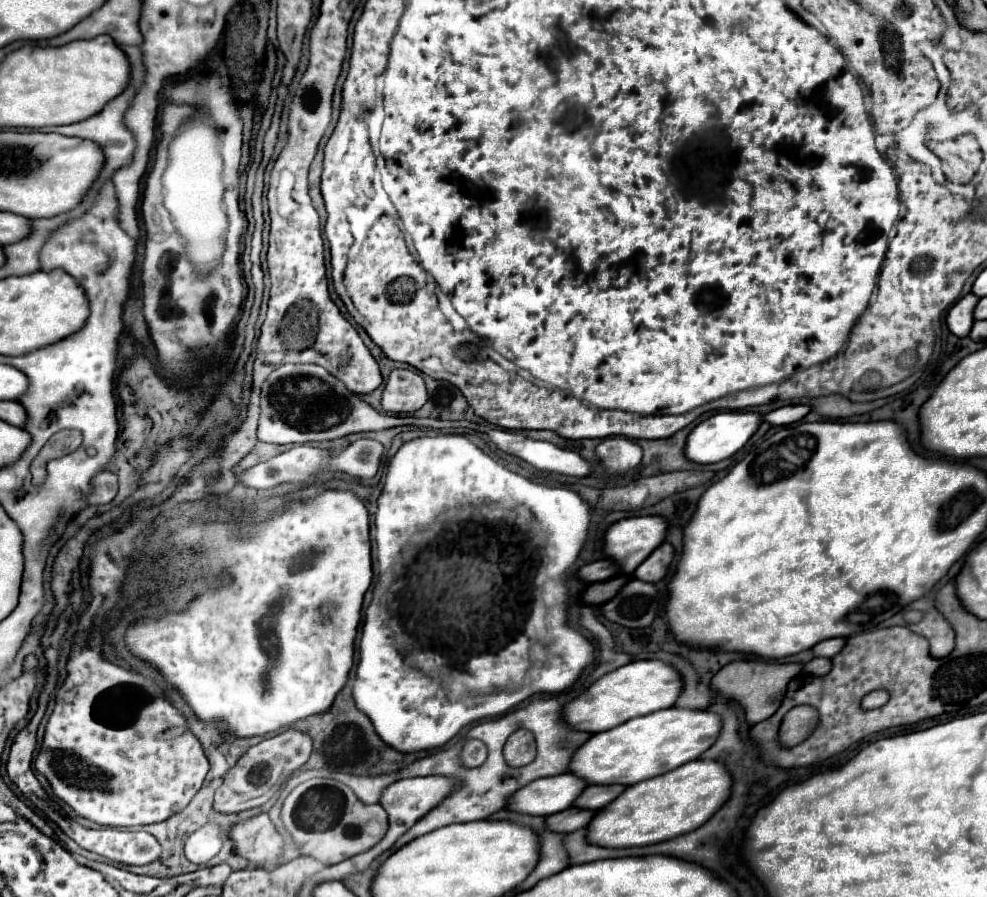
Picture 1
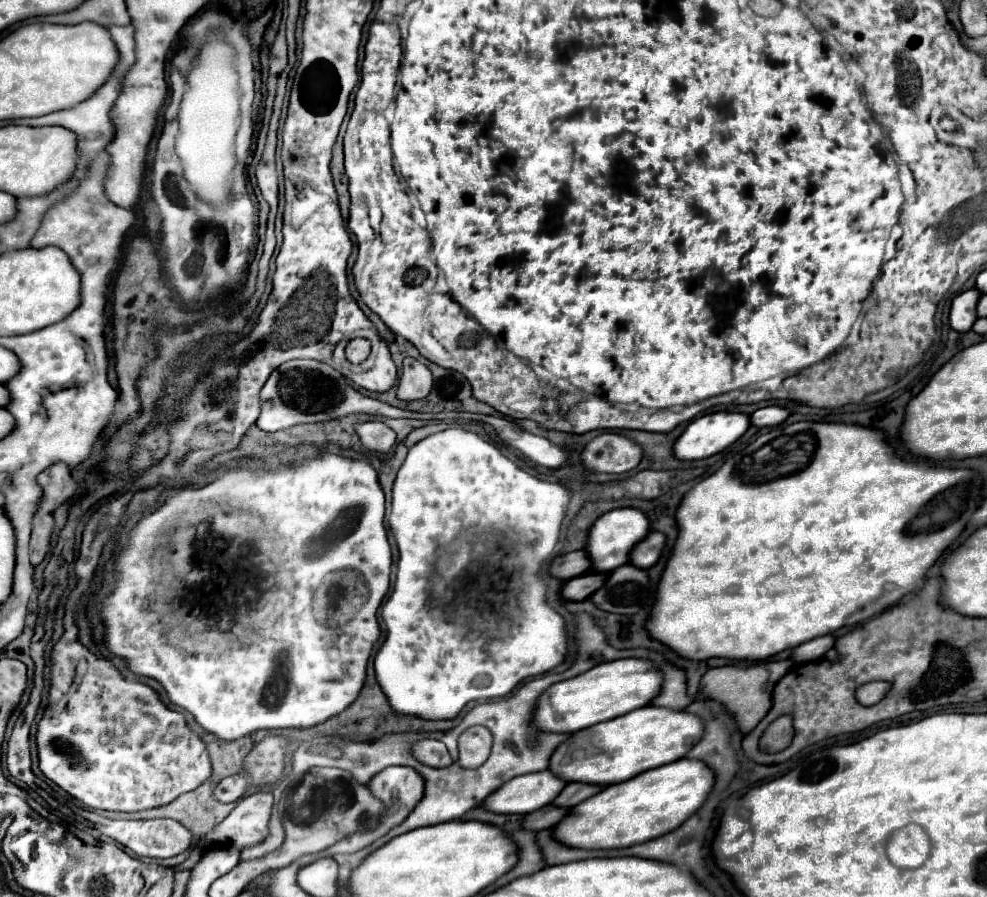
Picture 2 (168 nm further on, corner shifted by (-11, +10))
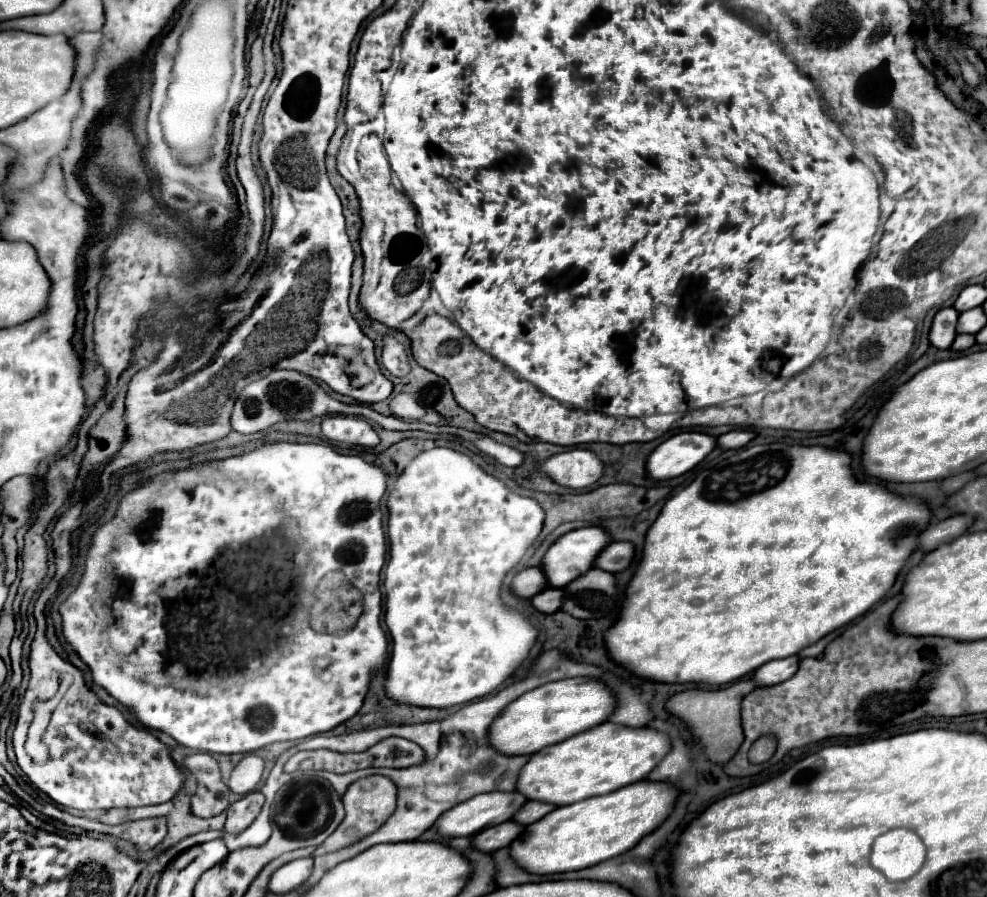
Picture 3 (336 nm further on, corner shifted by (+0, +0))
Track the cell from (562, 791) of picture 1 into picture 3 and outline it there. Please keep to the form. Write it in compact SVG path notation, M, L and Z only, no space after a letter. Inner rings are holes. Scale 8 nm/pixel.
M488 792L470 798L438 818L438 832L442 836L472 836L490 826L512 820L514 814L526 804L520 792Z

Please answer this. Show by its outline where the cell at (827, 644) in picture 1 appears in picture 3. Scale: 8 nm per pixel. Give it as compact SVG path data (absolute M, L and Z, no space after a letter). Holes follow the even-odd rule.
M790 656L790 658L782 658L782 660L774 660L774 662L766 662L766 666L760 666L754 674L754 680L758 686L774 686L780 684L784 680L788 680L790 676L794 676L794 672L798 670L798 656Z

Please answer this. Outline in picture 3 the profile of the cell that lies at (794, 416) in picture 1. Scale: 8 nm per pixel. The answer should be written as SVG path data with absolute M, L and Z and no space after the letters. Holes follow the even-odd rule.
M732 430L732 432L722 434L718 438L718 446L722 446L722 448L742 448L752 438L754 438L754 432L748 432L748 430Z

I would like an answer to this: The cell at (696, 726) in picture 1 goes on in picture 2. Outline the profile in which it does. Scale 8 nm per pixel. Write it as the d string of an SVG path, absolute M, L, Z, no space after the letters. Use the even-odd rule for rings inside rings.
M643 706L619 718L599 722L591 728L579 730L577 734L571 734L569 740L561 742L557 746L557 752L553 752L549 762L549 772L561 776L561 780L565 782L609 786L609 784L625 782L651 768L681 760L691 750L691 744L699 742L701 734L703 734L703 722L695 714L675 712L669 708Z

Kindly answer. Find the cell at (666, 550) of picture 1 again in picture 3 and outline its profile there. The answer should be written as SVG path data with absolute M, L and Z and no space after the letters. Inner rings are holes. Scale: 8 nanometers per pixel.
M612 542L596 562L596 568L602 568L606 572L618 574L624 572L634 558L634 544L632 542Z

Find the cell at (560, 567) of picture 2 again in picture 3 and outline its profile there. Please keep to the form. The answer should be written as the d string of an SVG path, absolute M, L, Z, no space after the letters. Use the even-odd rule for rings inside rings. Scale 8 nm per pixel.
M524 568L512 580L512 590L520 598L532 598L546 588L548 588L548 582L546 582L546 574L542 568Z

